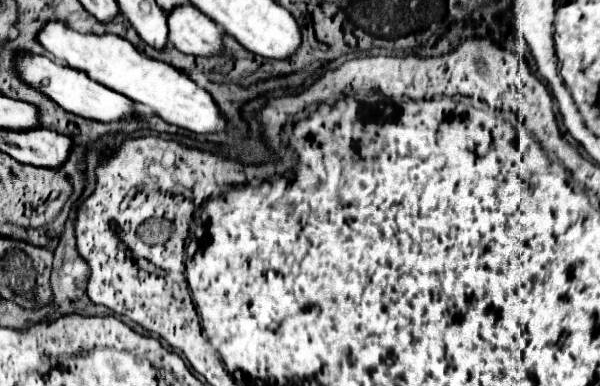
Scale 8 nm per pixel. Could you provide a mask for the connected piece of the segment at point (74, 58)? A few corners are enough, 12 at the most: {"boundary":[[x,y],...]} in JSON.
{"boundary":[[66,22],[36,38],[50,56],[196,134],[230,128],[174,66],[118,34]]}

